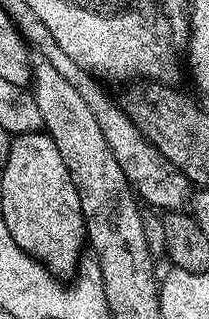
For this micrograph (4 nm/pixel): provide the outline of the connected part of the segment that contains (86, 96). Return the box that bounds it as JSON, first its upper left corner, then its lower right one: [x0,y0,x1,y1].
[23,32,191,212]

